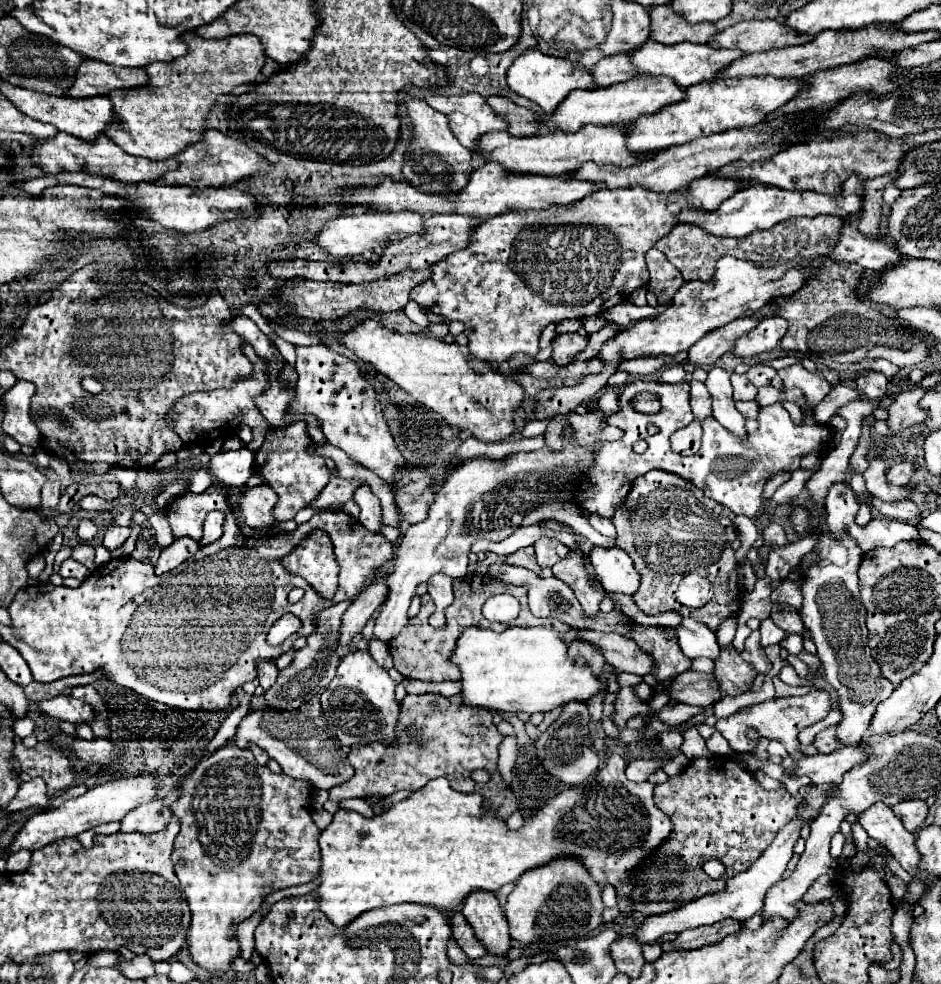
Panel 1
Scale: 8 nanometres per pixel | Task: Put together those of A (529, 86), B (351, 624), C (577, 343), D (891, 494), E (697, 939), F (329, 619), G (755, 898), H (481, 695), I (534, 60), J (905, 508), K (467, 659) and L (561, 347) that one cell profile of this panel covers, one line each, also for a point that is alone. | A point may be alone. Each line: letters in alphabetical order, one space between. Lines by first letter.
A I
B
C L
D
E
F
G
H K
J

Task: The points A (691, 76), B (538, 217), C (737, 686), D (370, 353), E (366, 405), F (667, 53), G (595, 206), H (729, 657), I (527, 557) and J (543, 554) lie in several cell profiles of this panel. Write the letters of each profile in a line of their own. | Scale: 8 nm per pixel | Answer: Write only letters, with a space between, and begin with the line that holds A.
A F
B G
C H
D
E
I
J

